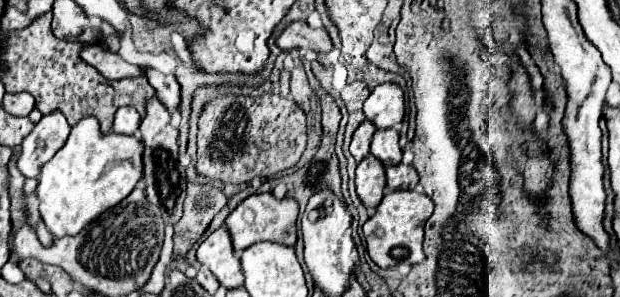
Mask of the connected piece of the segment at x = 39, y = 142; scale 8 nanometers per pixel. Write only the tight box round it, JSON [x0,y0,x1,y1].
[17,111,71,177]

